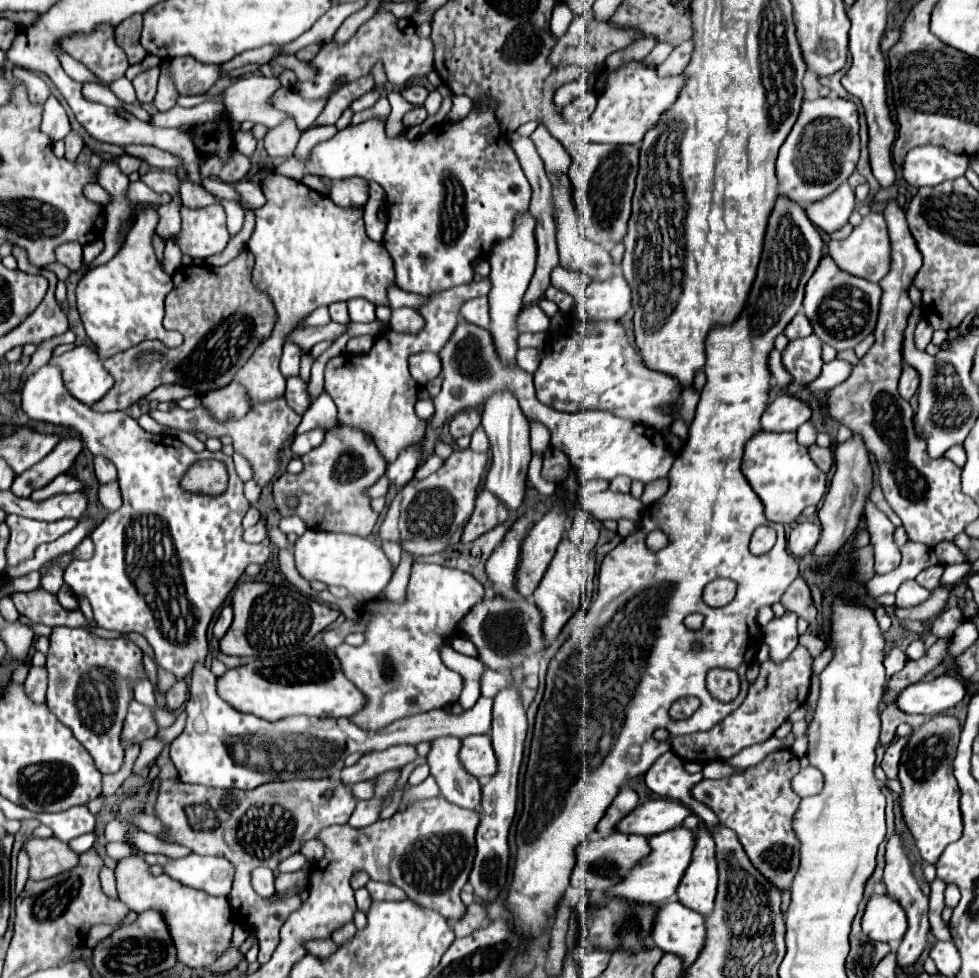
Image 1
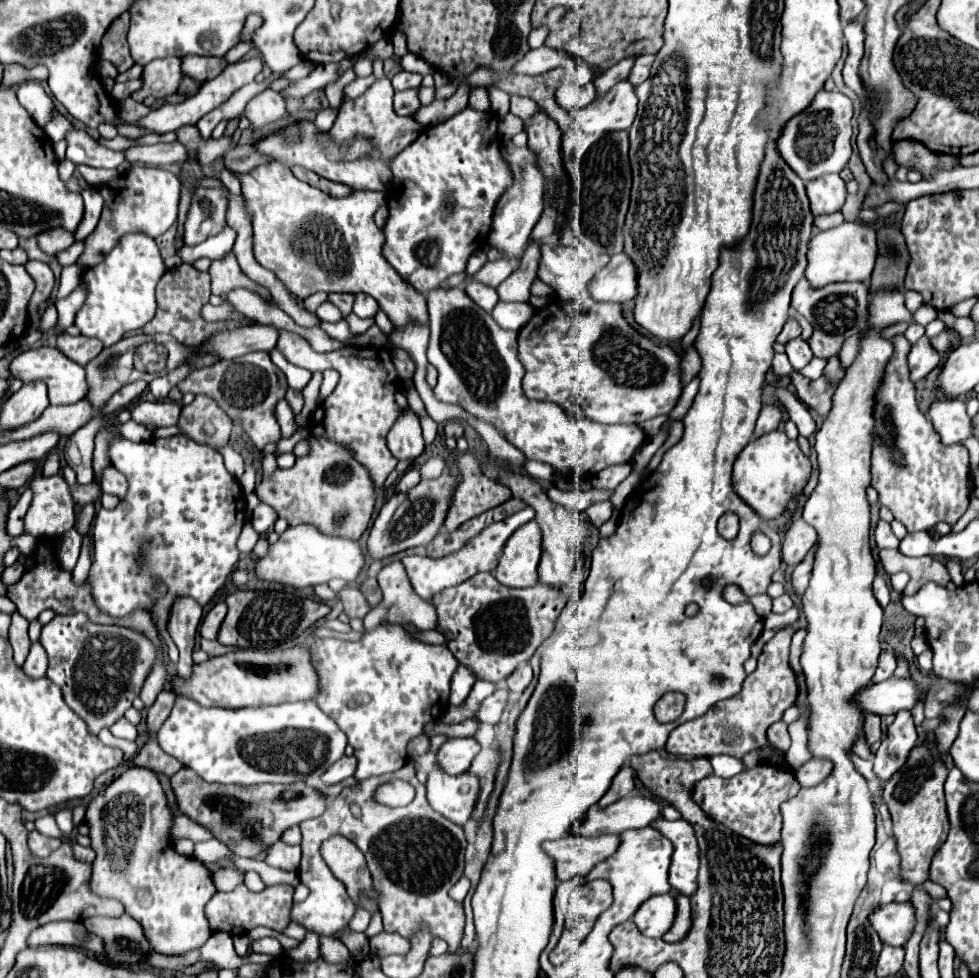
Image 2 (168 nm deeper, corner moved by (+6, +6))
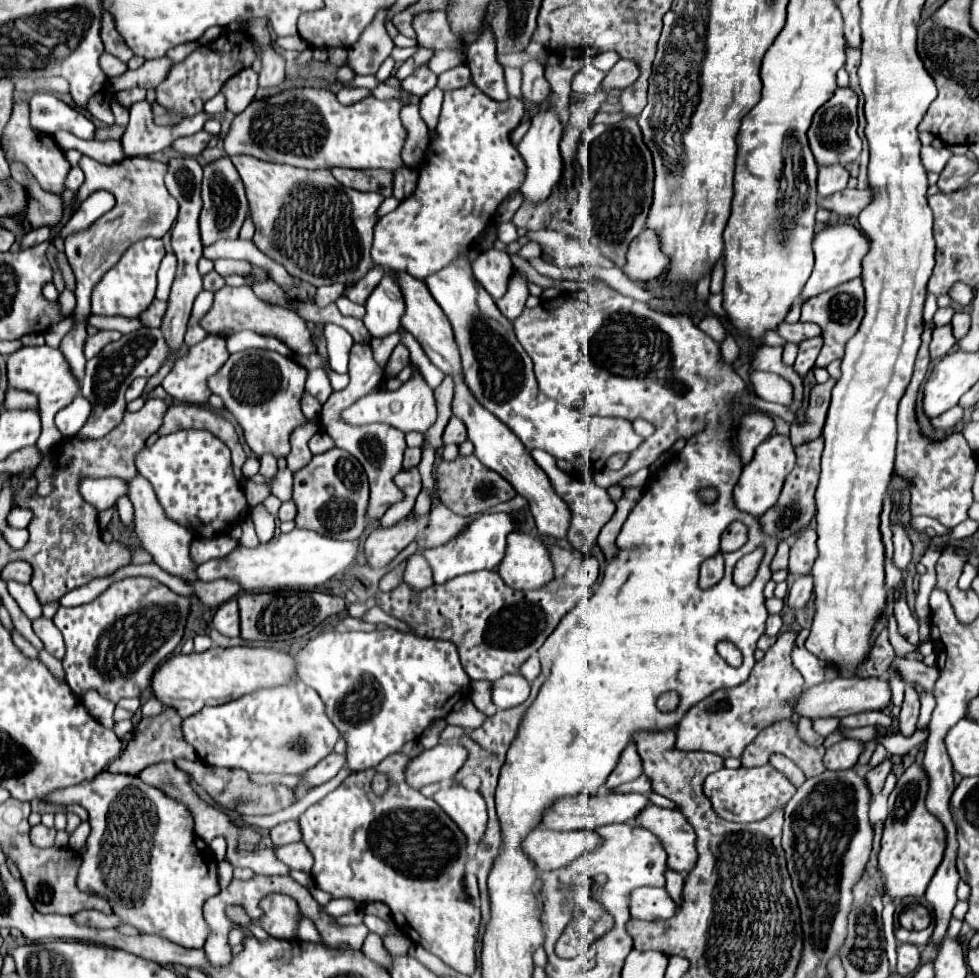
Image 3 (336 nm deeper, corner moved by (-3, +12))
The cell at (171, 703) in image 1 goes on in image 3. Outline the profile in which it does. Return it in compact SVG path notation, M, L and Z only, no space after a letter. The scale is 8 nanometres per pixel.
M167 708L163 710L159 716L153 716L153 718L141 718L141 722L135 726L133 730L133 738L125 744L125 750L123 754L113 760L109 764L109 772L111 774L137 774L139 770L143 770L145 766L149 764L155 764L155 762L163 762L163 760L175 760L175 758L187 758L187 760L197 760L197 754L193 750L191 744L187 744L183 738L181 738L181 716Z

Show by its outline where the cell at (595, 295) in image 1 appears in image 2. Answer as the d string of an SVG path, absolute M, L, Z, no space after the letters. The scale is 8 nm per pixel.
M624 252L612 256L610 262L608 262L608 266L604 266L590 280L588 290L590 290L590 296L596 302L616 302L616 304L622 304L626 300L632 300L636 296L636 268L634 268L634 264L630 264L630 258Z

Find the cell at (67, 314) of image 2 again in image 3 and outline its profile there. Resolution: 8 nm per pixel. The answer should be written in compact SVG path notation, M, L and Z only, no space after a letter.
M83 156L79 160L79 168L85 172L85 182L75 192L73 212L79 208L81 200L87 198L87 194L91 194L99 188L109 190L117 198L117 204L115 204L113 210L109 210L107 214L97 218L89 228L73 232L65 238L65 254L67 254L67 260L73 268L73 274L77 278L77 290L75 290L75 296L77 296L77 306L75 306L77 316L75 316L75 320L77 320L77 324L63 338L61 352L67 360L73 376L77 380L83 380L83 370L85 370L85 362L87 362L85 356L83 356L83 346L85 346L85 338L87 338L83 318L87 318L89 312L91 312L89 310L91 290L93 290L95 282L99 282L99 278L111 266L117 264L117 260L123 256L123 250L127 250L137 240L143 240L143 238L149 238L149 236L163 238L171 230L171 226L177 218L177 200L167 192L165 182L163 182L167 166L163 162L157 162L157 160L151 160L151 158L125 158L117 164L105 166L105 164L95 162L89 156Z

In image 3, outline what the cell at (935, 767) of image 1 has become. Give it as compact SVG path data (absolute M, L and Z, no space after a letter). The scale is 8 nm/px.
M909 766L897 780L897 786L889 794L889 816L883 824L883 838L879 850L879 870L883 874L883 890L891 900L905 896L923 896L935 866L939 866L945 850L943 824L925 810L927 776L921 766Z

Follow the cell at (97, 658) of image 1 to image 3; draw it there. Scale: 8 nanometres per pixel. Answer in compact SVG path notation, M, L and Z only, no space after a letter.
M143 576L123 578L121 582L111 584L101 596L97 596L89 604L81 604L75 608L61 606L53 622L61 630L67 646L63 658L67 684L77 696L83 696L87 690L97 690L103 698L111 702L117 702L121 698L137 698L149 688L151 674L159 666L159 662L163 662L181 642L189 610L191 600L187 596L179 596L173 590L167 590L167 586L159 580Z

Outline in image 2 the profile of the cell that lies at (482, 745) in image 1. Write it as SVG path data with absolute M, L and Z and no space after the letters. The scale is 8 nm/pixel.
M474 736L468 738L450 738L442 744L438 750L438 764L442 764L442 770L456 776L468 772L474 758L480 754L480 744Z

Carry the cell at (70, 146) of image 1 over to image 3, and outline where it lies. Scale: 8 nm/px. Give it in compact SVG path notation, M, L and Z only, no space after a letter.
M73 166L65 178L65 188L67 190L79 190L79 186L83 184L83 170L79 166Z

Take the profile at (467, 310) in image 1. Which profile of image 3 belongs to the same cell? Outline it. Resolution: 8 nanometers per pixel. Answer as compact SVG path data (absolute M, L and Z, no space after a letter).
M489 248L473 260L473 274L477 282L493 296L493 300L497 300L507 292L513 264L505 250Z

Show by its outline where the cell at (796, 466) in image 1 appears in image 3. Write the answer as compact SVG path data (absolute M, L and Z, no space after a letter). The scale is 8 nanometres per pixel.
M769 436L757 450L753 460L743 468L741 478L733 490L733 502L741 512L747 512L755 518L765 514L779 498L779 490L783 488L783 478L795 466L795 452L789 436Z

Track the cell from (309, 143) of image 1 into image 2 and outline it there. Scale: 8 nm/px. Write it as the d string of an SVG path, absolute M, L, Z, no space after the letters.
M326 108L326 110L318 112L318 116L316 116L314 124L321 131L329 131L334 123L334 118L336 118L336 112L334 112L332 108Z

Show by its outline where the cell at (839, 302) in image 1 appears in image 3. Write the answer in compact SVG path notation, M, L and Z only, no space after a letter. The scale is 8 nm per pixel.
M855 278L851 282L845 282L843 286L835 286L815 298L811 298L811 302L803 302L801 308L801 322L815 322L823 328L823 350L815 362L816 367L827 368L827 364L831 364L833 360L843 358L843 346L845 342L857 332L861 318L863 318L863 304L865 304L865 294L863 294L863 286L861 286L861 278Z

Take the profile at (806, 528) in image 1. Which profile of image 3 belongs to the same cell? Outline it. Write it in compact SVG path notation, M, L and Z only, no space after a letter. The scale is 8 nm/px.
M813 528L801 530L797 536L795 546L791 548L791 558L789 558L789 572L793 576L807 576L811 574L811 568L817 558L817 534Z

